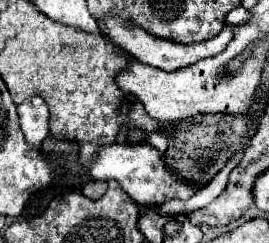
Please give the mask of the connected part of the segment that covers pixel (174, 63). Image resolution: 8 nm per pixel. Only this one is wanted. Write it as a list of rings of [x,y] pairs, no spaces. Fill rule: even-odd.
[[[105,18],[105,22],[99,22],[99,28],[101,28],[103,34],[111,36],[121,48],[125,48],[129,54],[133,54],[139,62],[149,64],[149,66],[155,66],[155,68],[161,68],[161,70],[167,70],[167,72],[173,72],[173,70],[191,66],[191,64],[195,64],[195,62],[199,62],[203,58],[217,56],[221,50],[227,48],[227,44],[233,38],[233,26],[225,26],[215,38],[209,38],[209,40],[203,40],[203,42],[193,42],[193,44],[175,44],[171,40],[153,38],[143,28],[133,26],[133,24],[125,22],[123,18]]]

